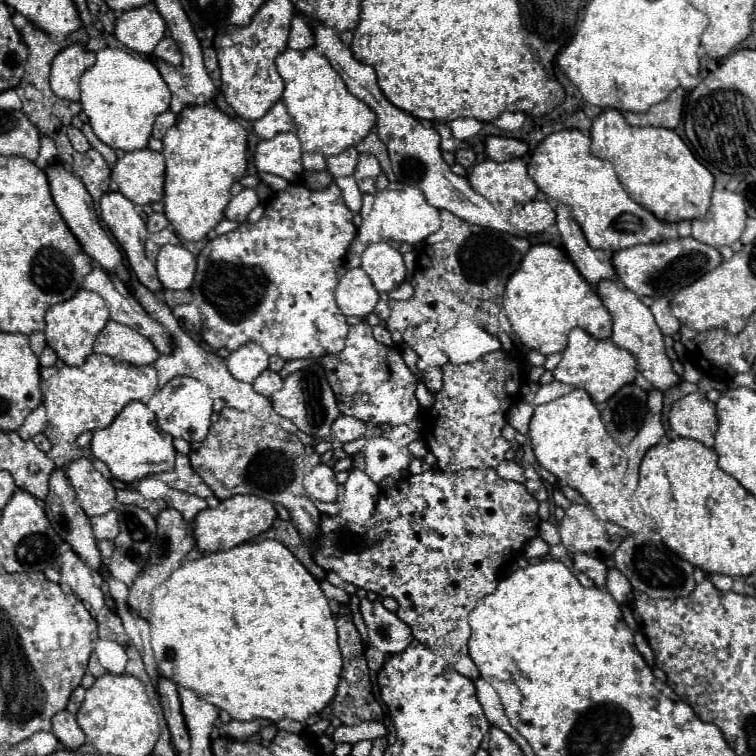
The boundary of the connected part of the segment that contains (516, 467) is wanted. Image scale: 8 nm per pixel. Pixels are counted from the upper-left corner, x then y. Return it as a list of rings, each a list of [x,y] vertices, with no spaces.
[[[503,460],[503,462],[497,466],[497,472],[499,472],[499,476],[505,478],[505,480],[513,480],[513,482],[521,482],[521,484],[525,484],[525,480],[527,480],[525,474],[523,474],[521,464],[515,462],[515,460]]]

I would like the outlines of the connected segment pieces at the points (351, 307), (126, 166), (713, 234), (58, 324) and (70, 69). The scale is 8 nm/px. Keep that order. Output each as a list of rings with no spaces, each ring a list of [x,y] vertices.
[[[363,268],[347,270],[337,286],[337,304],[345,316],[365,318],[379,302],[379,292]]]
[[[149,148],[125,152],[115,162],[111,178],[119,184],[121,194],[135,204],[143,206],[163,200],[165,156]]]
[[[715,188],[711,196],[711,208],[703,218],[691,220],[691,236],[703,244],[709,244],[713,248],[719,246],[731,246],[735,240],[739,240],[741,232],[745,230],[745,204],[743,198],[737,192],[729,192],[725,188]]]
[[[83,288],[71,300],[53,306],[47,312],[47,330],[45,330],[47,342],[49,342],[49,346],[53,346],[53,350],[59,354],[59,358],[65,364],[81,366],[93,354],[95,338],[109,322],[109,314],[111,312],[107,308],[107,302],[103,300],[103,296]]]
[[[71,44],[51,64],[51,90],[67,100],[79,100],[79,76],[95,62],[95,52],[83,44]]]

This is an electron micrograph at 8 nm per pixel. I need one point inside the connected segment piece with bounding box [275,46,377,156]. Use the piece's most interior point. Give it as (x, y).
(329, 118)

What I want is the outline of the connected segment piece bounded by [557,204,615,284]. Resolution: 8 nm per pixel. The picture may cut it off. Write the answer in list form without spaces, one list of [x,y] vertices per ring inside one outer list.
[[[557,206],[557,228],[569,260],[575,264],[575,268],[583,274],[587,282],[595,284],[601,278],[615,278],[609,256],[603,250],[595,250],[587,244],[585,234],[579,222],[573,218],[569,206]]]

